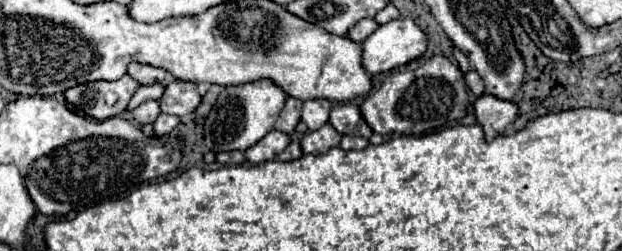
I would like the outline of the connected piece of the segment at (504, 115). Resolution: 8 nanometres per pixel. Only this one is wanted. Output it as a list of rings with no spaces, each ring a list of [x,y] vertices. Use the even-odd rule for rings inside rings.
[[[489,94],[477,98],[473,106],[475,106],[477,124],[483,128],[487,142],[491,142],[495,136],[501,136],[505,128],[517,118],[517,106],[513,102],[499,100]]]

